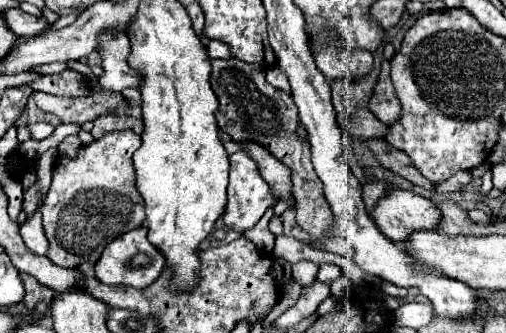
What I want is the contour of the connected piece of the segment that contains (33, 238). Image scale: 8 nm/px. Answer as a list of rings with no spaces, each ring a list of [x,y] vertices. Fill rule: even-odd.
[[[43,202],[37,205],[33,217],[29,217],[23,225],[21,225],[21,239],[25,243],[27,249],[31,249],[33,253],[45,253],[47,245],[47,237],[43,233],[43,225],[41,225],[41,207]]]

